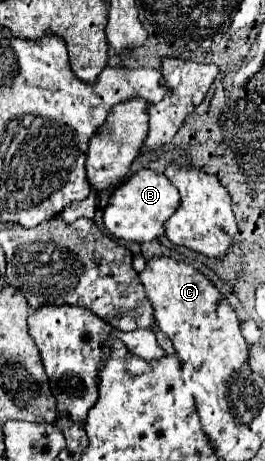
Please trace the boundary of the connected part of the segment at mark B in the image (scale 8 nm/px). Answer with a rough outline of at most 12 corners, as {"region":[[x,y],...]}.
{"region":[[142,168],[112,190],[104,226],[128,242],[164,234],[180,194]]}

